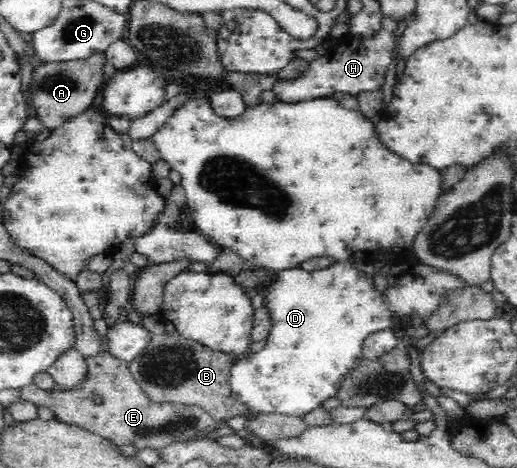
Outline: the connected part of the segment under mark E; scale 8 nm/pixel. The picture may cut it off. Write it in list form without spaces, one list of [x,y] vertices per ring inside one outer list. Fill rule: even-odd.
[[[104,349],[86,358],[86,363],[88,363],[87,380],[82,387],[50,395],[48,390],[28,384],[19,389],[22,399],[36,406],[49,408],[58,420],[98,434],[110,440],[116,447],[133,444],[137,447],[137,452],[145,448],[159,452],[164,446],[170,446],[178,440],[205,438],[207,433],[222,426],[222,421],[212,419],[198,406],[172,403],[158,405],[150,401],[144,390],[134,381],[129,363],[116,358]]]

